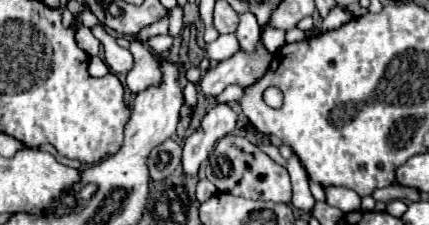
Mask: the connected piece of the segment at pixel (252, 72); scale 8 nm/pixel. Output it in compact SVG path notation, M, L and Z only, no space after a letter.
M262 46L254 54L236 52L232 58L220 62L216 68L208 68L208 72L198 82L200 92L204 96L218 96L228 84L250 86L262 78L270 60L272 54L266 52L266 48Z

